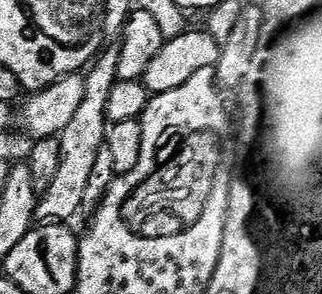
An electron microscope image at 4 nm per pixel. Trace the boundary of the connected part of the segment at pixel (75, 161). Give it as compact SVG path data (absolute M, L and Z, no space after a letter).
M116 45L110 47L91 64L84 80L85 96L82 97L82 103L70 123L58 136L61 141L61 165L58 166L49 191L44 193L36 204L37 220L72 221L68 219L74 218L84 207L83 198L86 185L89 184L90 173L93 172L99 151L106 146L106 136L110 128L107 102L110 101L111 90L114 89L118 80L120 49Z

